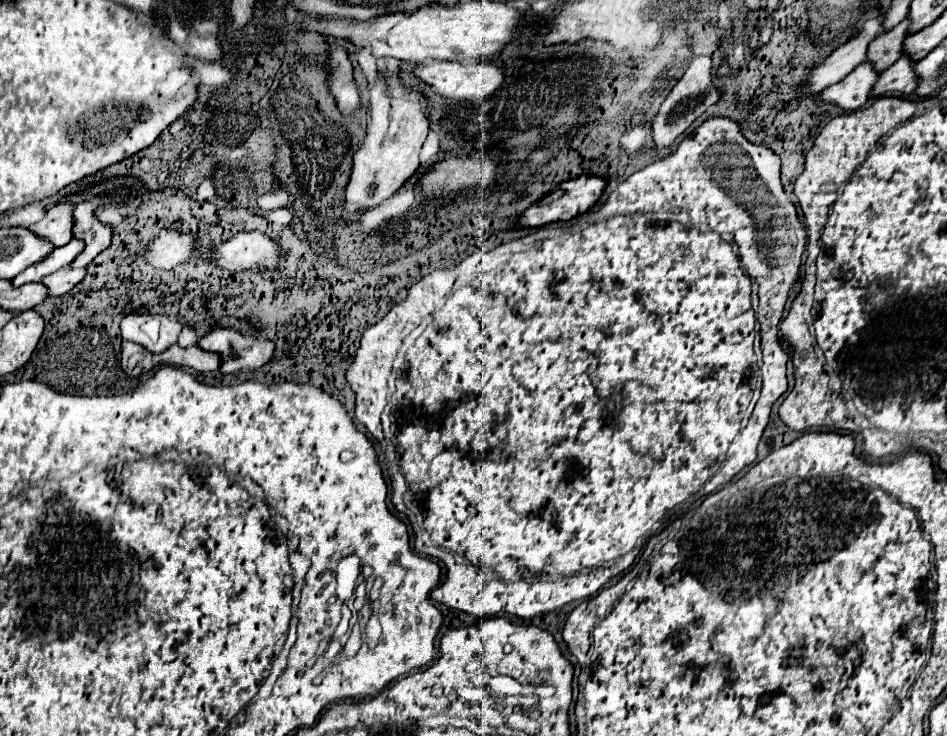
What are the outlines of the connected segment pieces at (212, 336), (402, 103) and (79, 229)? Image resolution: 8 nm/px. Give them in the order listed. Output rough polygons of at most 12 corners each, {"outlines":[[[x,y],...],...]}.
{"outlines":[[[218,327],[196,341],[220,373],[258,369],[274,343]],[[378,77],[344,201],[362,213],[418,171],[428,121]],[[96,197],[74,209],[72,235],[84,251],[70,267],[86,267],[110,245],[110,227],[94,217]]]}

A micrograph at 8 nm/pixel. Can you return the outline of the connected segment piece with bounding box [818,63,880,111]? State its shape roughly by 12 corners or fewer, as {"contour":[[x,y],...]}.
{"contour":[[860,63],[818,99],[844,111],[868,105],[880,73]]}

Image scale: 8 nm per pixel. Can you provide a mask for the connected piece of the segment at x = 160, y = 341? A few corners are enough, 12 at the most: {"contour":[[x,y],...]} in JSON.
{"contour":[[128,315],[122,339],[162,353],[182,325],[166,315]]}

